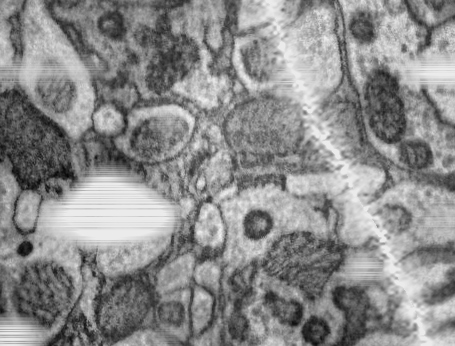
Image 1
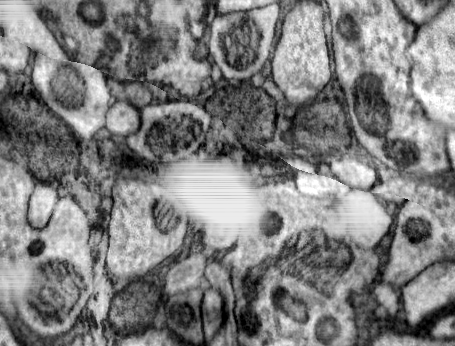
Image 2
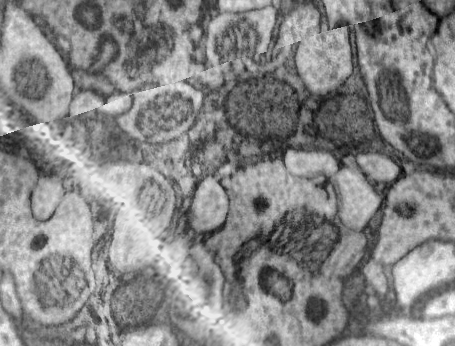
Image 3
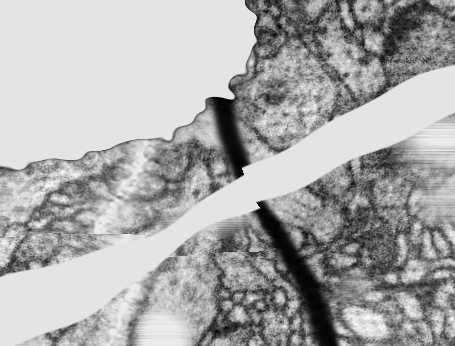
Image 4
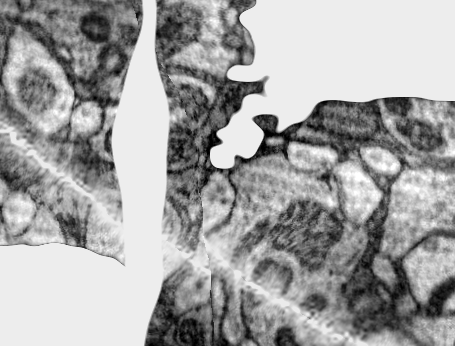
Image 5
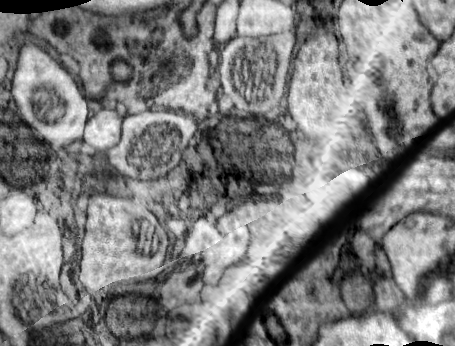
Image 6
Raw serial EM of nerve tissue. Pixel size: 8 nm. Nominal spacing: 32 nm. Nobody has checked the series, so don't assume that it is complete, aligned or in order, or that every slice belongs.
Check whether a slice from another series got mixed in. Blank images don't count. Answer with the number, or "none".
4

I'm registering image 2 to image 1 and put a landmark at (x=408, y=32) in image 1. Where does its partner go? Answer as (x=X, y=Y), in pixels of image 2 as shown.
(x=395, y=31)

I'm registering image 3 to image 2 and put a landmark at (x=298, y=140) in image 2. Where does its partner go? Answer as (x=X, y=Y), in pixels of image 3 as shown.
(x=321, y=134)

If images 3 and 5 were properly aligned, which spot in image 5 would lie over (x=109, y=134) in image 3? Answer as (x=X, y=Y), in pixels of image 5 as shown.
(x=80, y=157)

